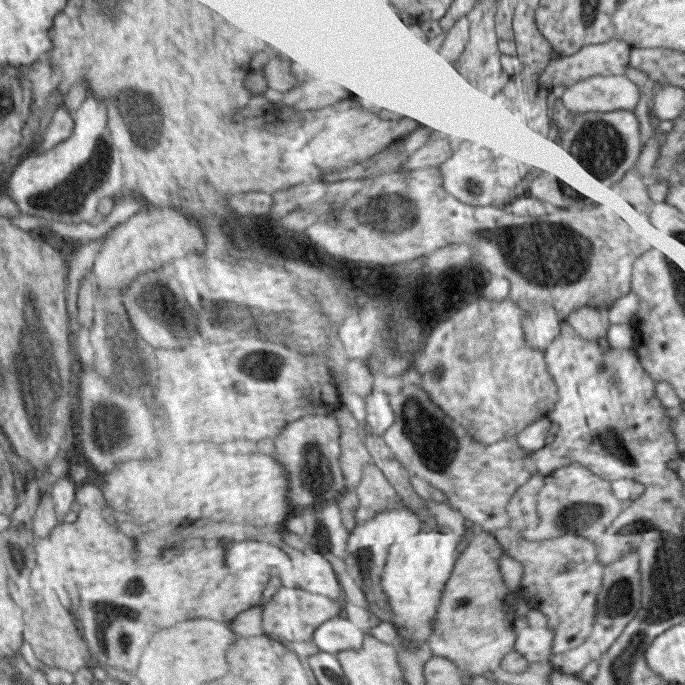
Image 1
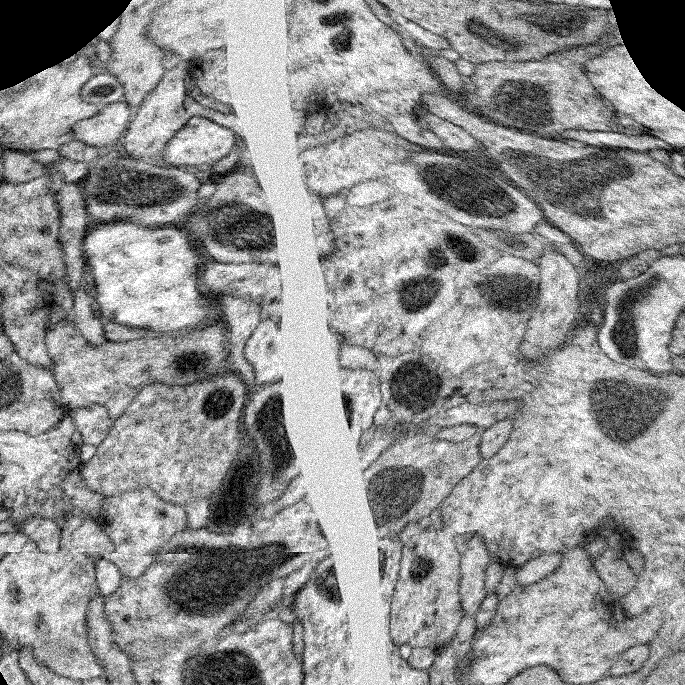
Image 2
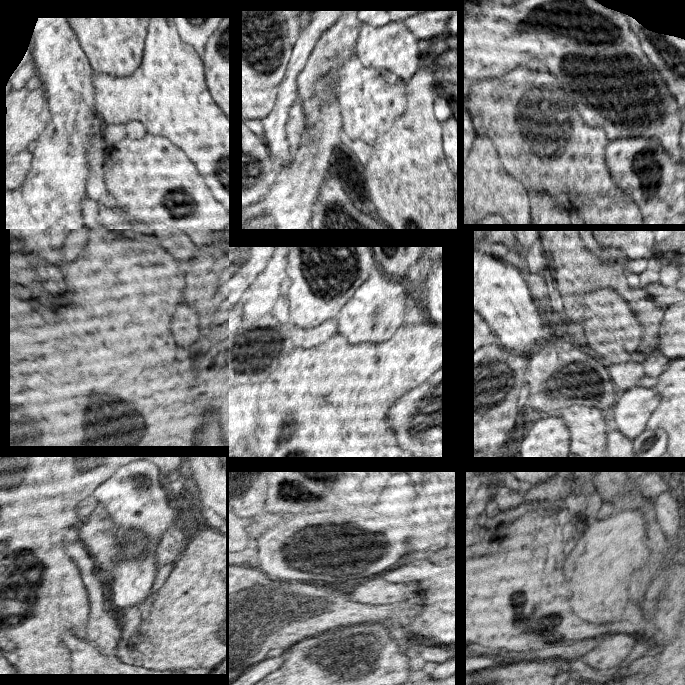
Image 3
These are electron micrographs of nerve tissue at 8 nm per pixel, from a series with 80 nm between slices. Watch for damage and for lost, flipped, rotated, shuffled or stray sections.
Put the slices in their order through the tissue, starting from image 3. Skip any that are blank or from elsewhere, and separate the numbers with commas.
3, 2, 1

